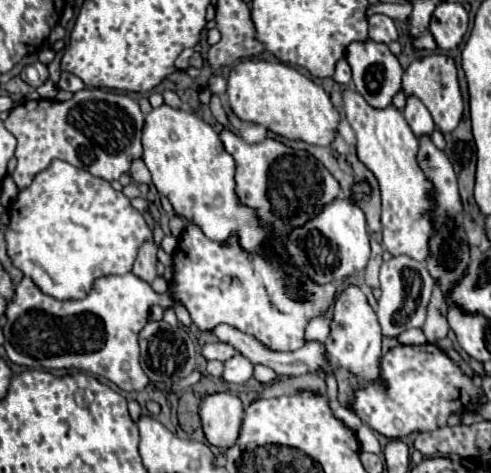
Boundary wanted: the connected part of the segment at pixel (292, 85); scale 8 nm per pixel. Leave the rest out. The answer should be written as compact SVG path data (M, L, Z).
M253 59L241 61L229 73L227 99L241 121L259 123L281 137L299 139L311 145L331 145L341 121L339 111L333 107L323 87L299 73L295 67L283 63Z

